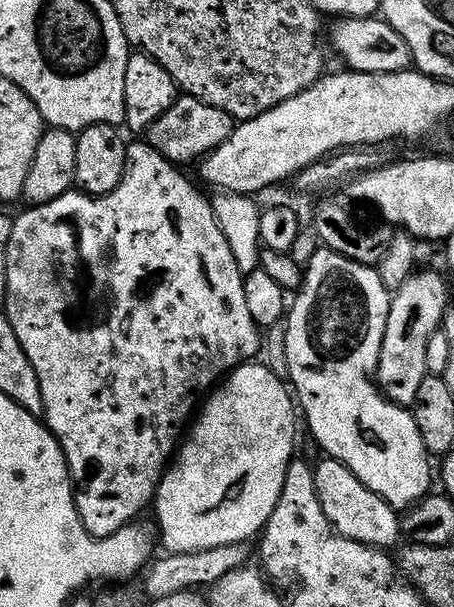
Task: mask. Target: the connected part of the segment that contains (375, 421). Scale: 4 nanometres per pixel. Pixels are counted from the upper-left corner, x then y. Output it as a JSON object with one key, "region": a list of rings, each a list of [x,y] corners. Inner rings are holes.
{"region":[[[319,248],[310,256],[307,265],[303,267],[303,281],[300,283],[299,289],[295,291],[294,297],[296,299],[293,302],[291,299],[290,305],[287,307],[286,325],[284,326],[286,361],[289,365],[287,381],[294,391],[294,398],[302,411],[303,421],[304,418],[308,421],[308,430],[312,433],[313,440],[324,449],[323,453],[327,457],[336,458],[343,466],[348,466],[350,472],[354,472],[354,476],[358,476],[358,480],[362,480],[362,484],[366,484],[366,488],[370,488],[370,492],[382,496],[382,500],[390,503],[393,510],[397,512],[407,510],[408,507],[413,506],[418,499],[423,498],[433,489],[432,466],[428,463],[430,455],[428,449],[422,444],[422,436],[418,436],[418,424],[414,424],[411,409],[391,402],[389,398],[381,394],[380,387],[376,385],[376,365],[378,364],[378,352],[382,348],[382,336],[386,332],[390,293],[383,286],[376,269],[371,265],[356,263],[336,251]]]}

